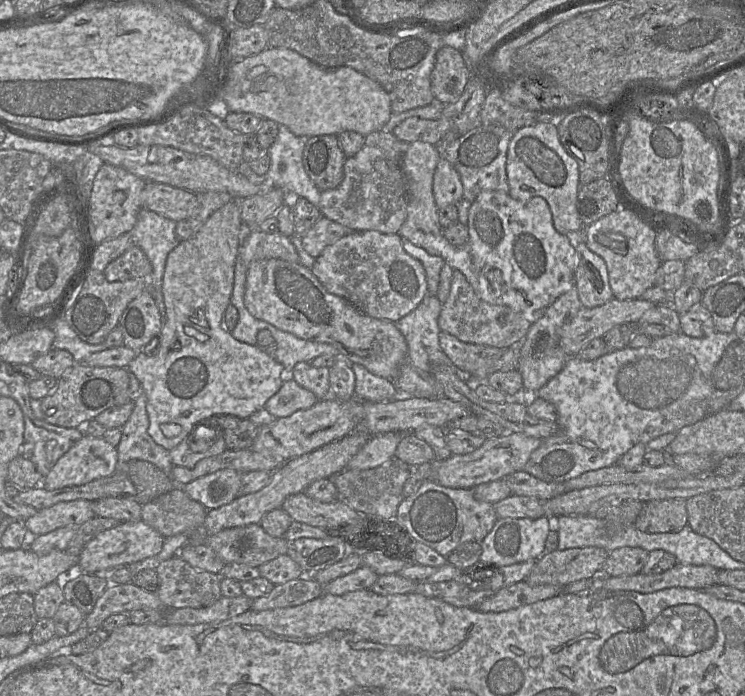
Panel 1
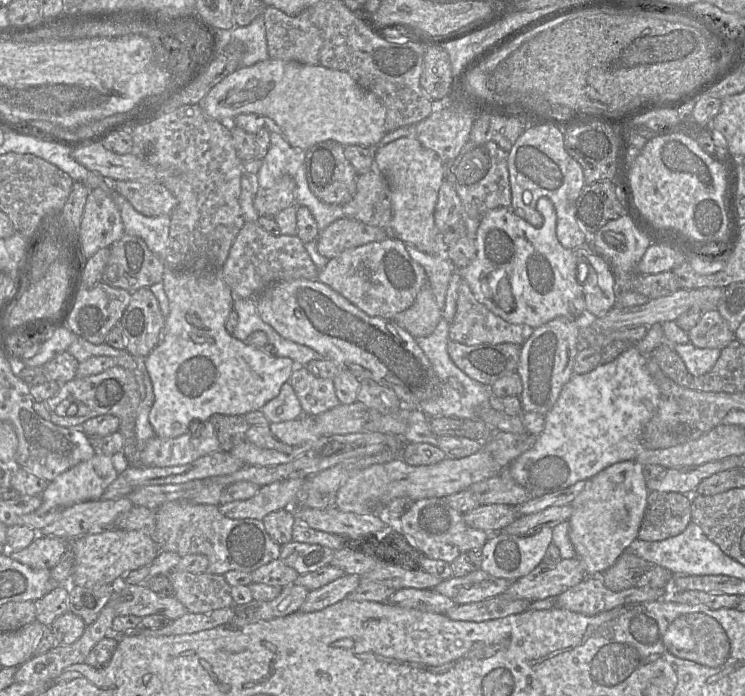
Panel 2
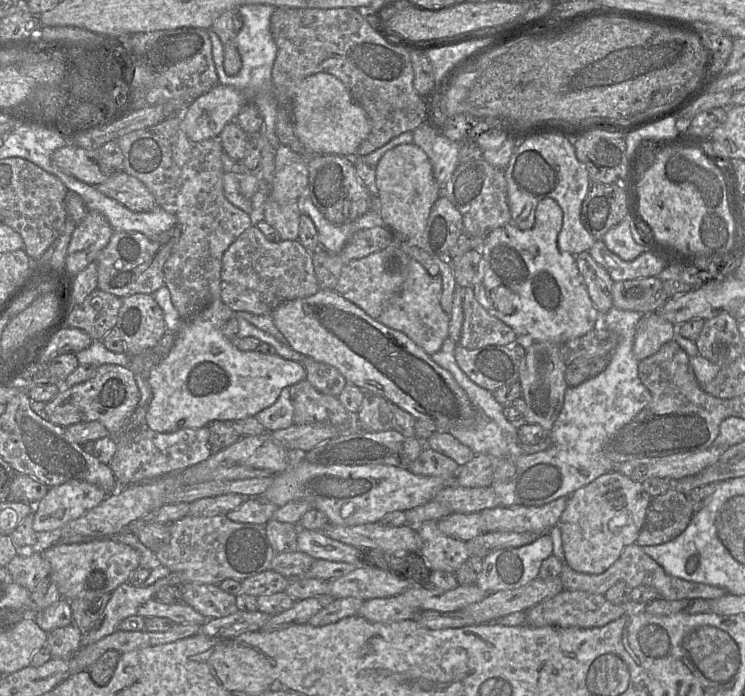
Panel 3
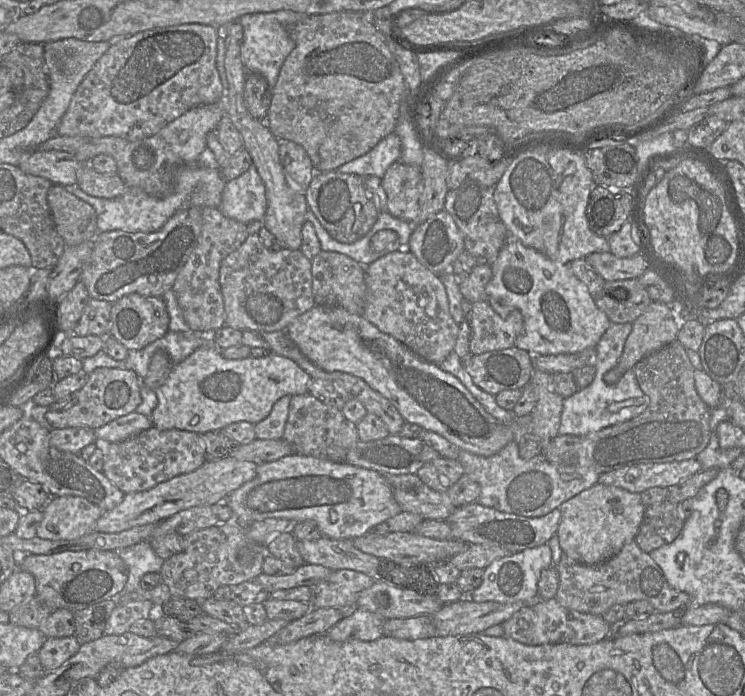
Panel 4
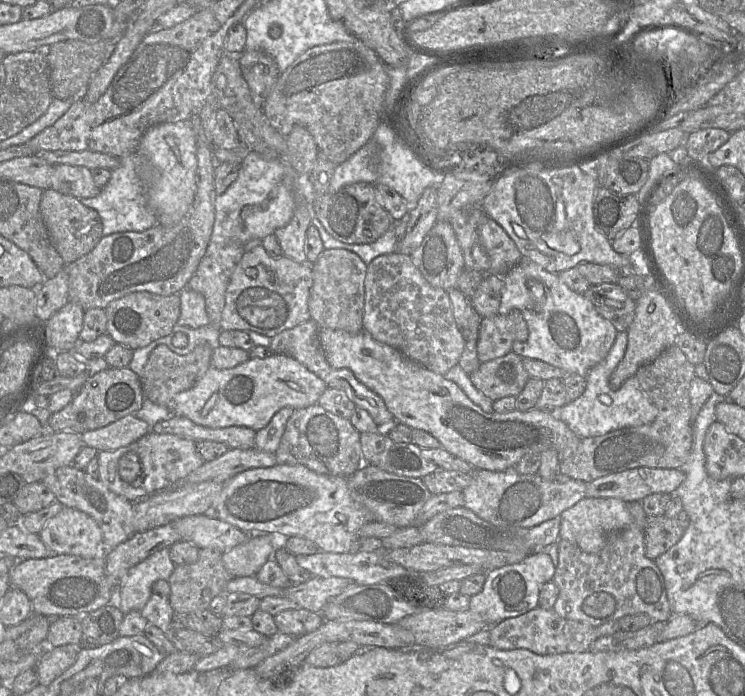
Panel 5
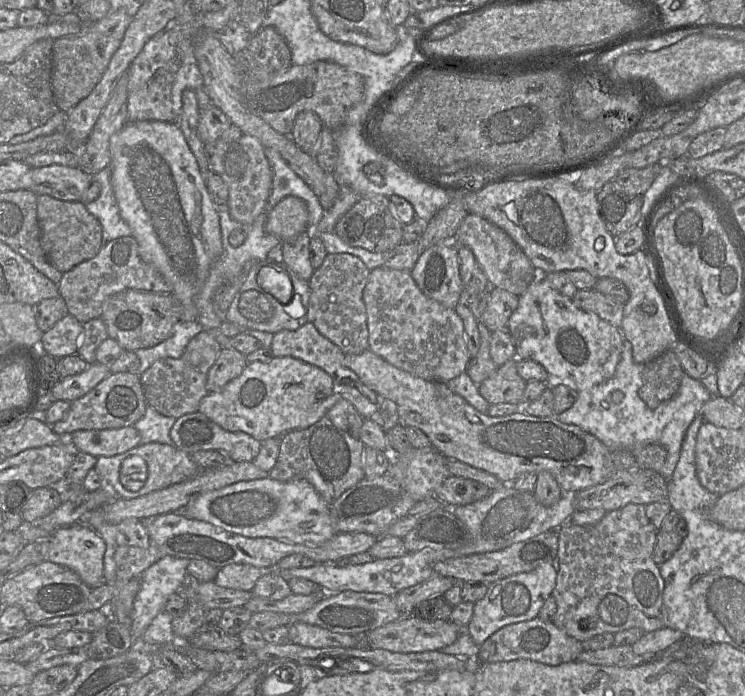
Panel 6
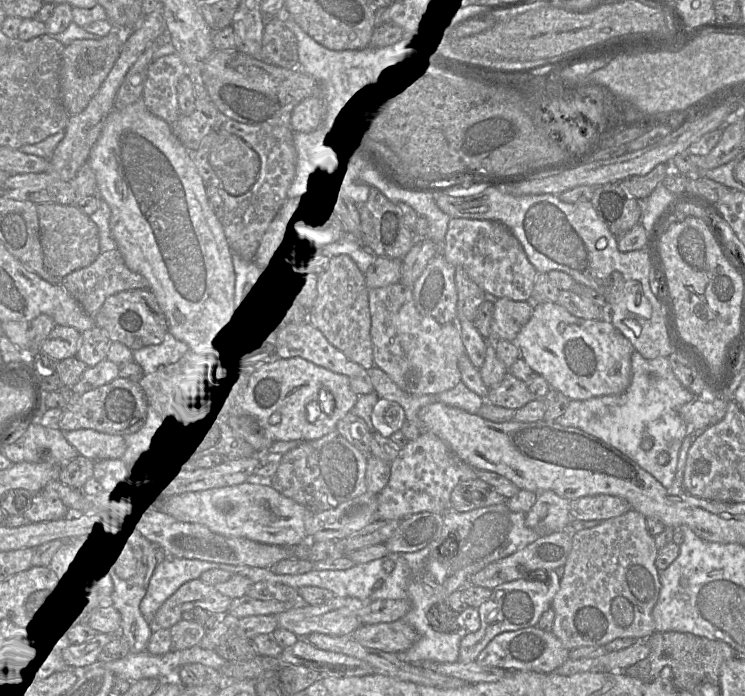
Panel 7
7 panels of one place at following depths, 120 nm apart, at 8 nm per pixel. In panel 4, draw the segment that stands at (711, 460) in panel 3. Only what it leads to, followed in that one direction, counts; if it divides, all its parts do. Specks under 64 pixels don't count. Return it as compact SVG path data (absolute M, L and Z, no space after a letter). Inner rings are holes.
M696 458L667 463L642 463L601 474L597 483L641 494L652 487L675 486L699 471L701 465Z

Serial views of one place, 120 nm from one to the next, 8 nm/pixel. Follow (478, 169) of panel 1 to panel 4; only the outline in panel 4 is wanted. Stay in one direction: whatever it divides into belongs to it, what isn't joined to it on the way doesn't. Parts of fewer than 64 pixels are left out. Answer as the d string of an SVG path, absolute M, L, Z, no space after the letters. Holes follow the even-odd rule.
M466 180L456 189L448 190L444 210L454 219L462 233L464 248L480 260L491 264L509 237L509 231L500 218L494 200L495 187L483 186L475 181Z

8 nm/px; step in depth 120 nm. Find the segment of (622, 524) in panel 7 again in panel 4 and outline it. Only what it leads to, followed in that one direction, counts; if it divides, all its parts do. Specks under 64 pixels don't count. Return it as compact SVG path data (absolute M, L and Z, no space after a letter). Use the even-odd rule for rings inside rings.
M634 540L625 544L610 559L596 565L577 563L563 553L556 569L559 586L554 598L563 607L580 613L601 616L613 605L626 605L637 600L647 601L655 612L660 613L688 607L691 603L687 593L675 590L668 584L660 567Z

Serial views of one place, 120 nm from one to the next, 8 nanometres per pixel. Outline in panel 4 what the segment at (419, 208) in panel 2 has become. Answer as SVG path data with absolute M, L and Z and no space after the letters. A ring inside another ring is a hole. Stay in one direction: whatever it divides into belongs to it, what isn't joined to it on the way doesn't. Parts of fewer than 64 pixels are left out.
M398 160L387 169L382 185L387 194L387 212L407 222L415 220L424 189L421 168Z

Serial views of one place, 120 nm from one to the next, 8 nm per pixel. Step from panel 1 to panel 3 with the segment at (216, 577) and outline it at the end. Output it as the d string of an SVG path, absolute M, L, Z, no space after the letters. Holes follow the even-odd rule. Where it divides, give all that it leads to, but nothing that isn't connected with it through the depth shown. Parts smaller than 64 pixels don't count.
M183 583L181 592L188 604L208 619L221 618L238 611L236 596L216 584Z

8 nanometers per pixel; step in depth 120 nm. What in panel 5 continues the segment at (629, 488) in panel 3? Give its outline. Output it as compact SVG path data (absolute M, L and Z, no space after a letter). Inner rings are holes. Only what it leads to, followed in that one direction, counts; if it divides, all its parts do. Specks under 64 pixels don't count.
M584 497L560 514L559 538L575 544L586 553L596 553L604 547L610 534L630 523L631 515L626 502L618 498Z

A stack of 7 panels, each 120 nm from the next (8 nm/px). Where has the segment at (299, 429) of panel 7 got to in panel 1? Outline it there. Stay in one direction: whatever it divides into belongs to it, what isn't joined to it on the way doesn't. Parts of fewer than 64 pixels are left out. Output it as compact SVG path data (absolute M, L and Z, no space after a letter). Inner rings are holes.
M231 200L218 210L216 210L200 228L200 230L190 239L180 242L169 254L165 265L163 276L162 295L166 309L165 320L159 336L159 347L152 355L145 353L136 354L136 357L128 365L128 371L132 372L139 380L141 387L147 397L146 411L149 418L148 434L158 445L170 451L178 446L185 438L192 433L197 433L203 422L217 415L233 415L239 418L249 418L254 412L264 408L270 397L276 394L285 381L284 367L275 359L262 351L258 345L249 345L236 340L231 333L224 328L224 314L231 304L231 294L233 291L235 263L238 257L239 233L241 229L241 200Z

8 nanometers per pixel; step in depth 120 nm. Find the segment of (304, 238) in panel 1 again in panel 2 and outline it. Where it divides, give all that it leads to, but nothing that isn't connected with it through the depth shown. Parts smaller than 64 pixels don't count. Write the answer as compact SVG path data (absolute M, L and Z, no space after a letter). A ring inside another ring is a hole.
M341 218L319 232L316 239L317 251L320 255L331 259L346 249L383 241L389 234L386 230L376 226Z

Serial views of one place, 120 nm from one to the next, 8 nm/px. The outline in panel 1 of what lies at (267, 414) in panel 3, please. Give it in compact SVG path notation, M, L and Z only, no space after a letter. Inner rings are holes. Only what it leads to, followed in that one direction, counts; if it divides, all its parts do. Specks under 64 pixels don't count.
M286 378L279 391L268 399L264 408L277 419L312 407L318 402L316 396L300 386L294 379Z

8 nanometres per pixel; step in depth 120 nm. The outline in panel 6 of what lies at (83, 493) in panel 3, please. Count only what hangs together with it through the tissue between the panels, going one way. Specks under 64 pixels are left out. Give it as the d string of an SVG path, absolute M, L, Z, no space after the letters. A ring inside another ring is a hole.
M85 523L55 529L48 537L47 559L73 570L91 589L103 583L104 539Z

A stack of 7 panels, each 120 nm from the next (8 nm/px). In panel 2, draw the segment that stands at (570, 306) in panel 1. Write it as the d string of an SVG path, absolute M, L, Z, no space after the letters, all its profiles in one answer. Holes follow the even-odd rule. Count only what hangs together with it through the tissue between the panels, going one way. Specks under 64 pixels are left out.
M555 318L533 329L531 336L521 345L516 371L523 385L520 399L524 412L536 412L545 416L556 403L563 386L574 374L573 366L578 353L577 340L583 320Z

